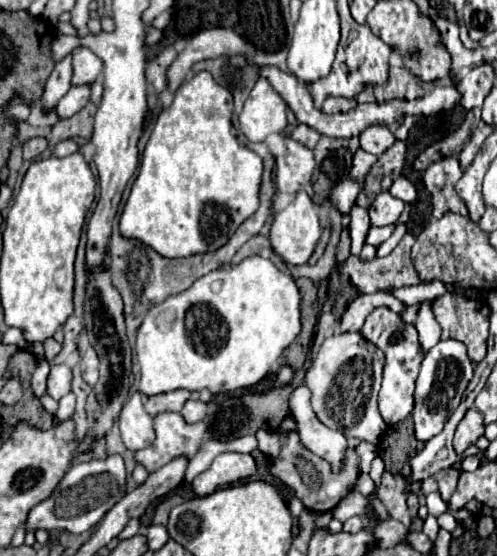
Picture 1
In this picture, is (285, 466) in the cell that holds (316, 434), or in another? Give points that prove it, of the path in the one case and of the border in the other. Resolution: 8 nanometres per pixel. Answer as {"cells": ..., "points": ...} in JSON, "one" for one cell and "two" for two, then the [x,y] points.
{"cells":"two","points":[[296,431],[300,436],[302,445],[307,447],[312,453],[328,461],[335,472],[340,471],[344,466],[346,451],[351,446]]}

